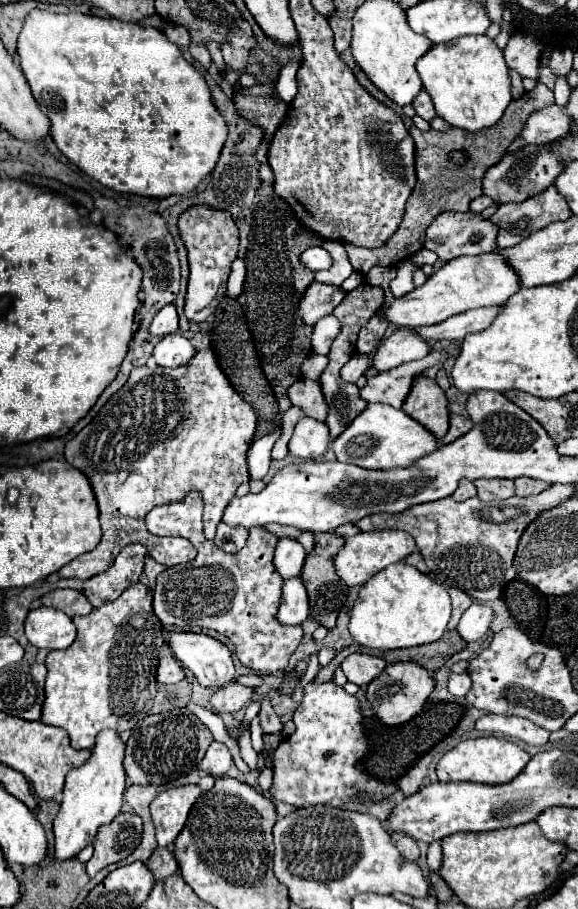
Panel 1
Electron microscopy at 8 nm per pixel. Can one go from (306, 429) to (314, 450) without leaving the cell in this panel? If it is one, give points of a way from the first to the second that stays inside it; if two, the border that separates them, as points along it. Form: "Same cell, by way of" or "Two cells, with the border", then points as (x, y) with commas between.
Same cell, by way of (308, 438)

